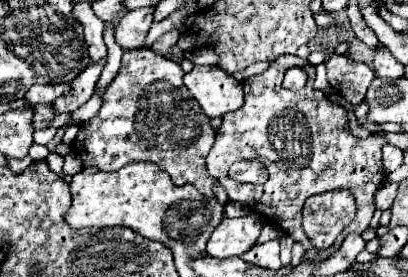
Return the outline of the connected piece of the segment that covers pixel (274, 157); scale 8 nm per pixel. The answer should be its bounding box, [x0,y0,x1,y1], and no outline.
[206,54,386,260]

